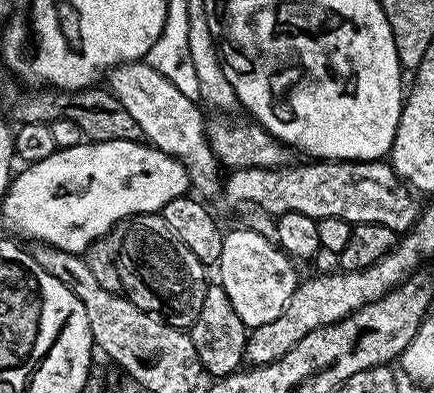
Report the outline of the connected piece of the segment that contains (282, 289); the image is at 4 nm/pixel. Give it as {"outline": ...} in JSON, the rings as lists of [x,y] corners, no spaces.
{"outline":[[[256,228],[233,230],[230,234],[228,231],[224,235],[219,285],[227,292],[231,308],[235,308],[239,320],[243,320],[247,328],[269,324],[283,312],[299,283],[299,275],[293,271],[292,265],[289,255]]]}

